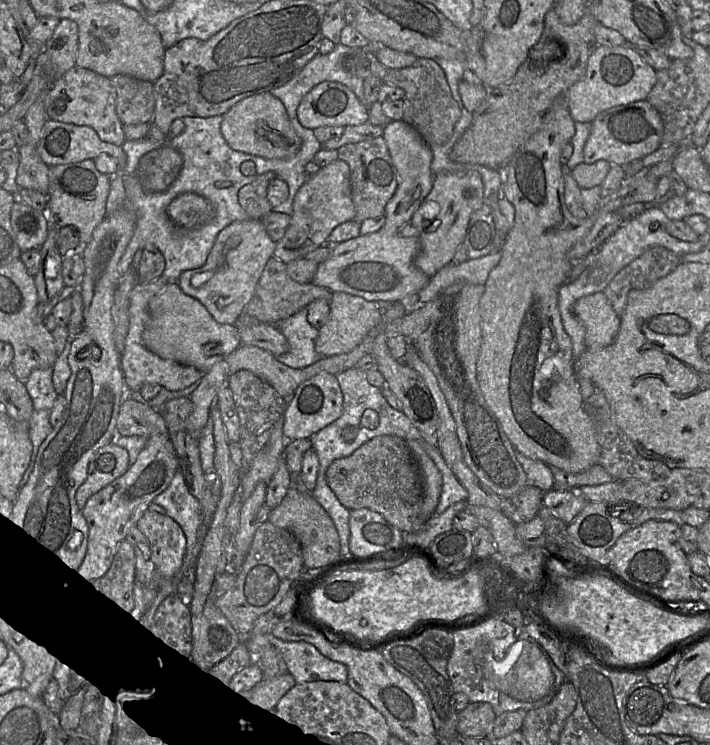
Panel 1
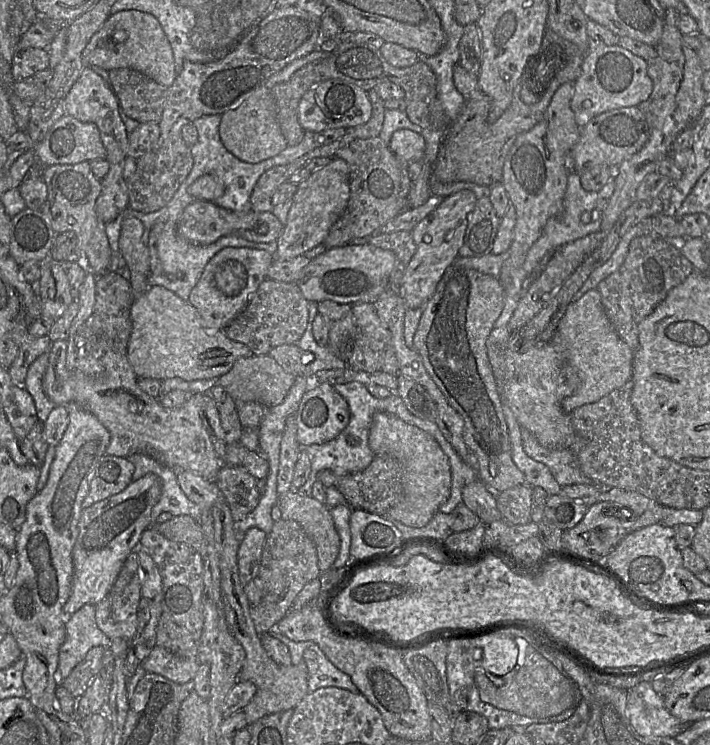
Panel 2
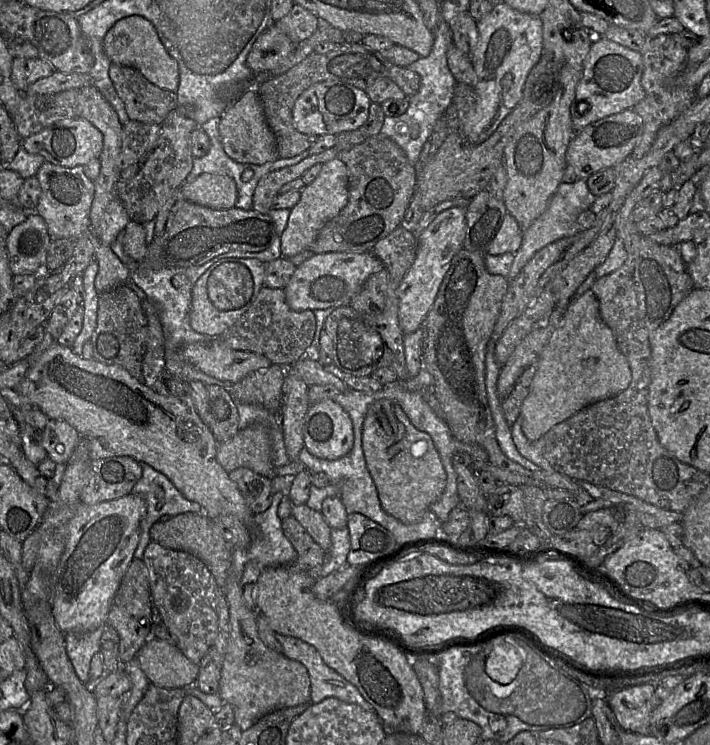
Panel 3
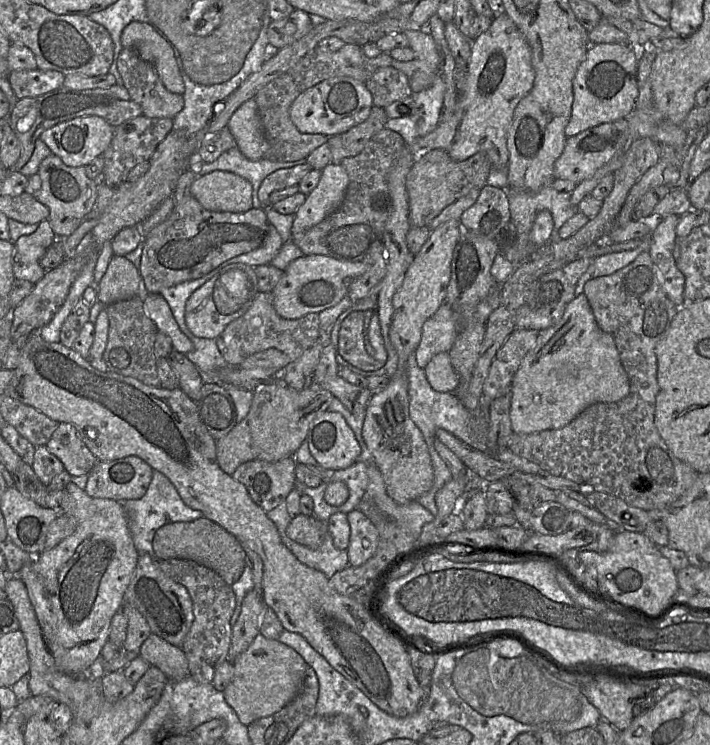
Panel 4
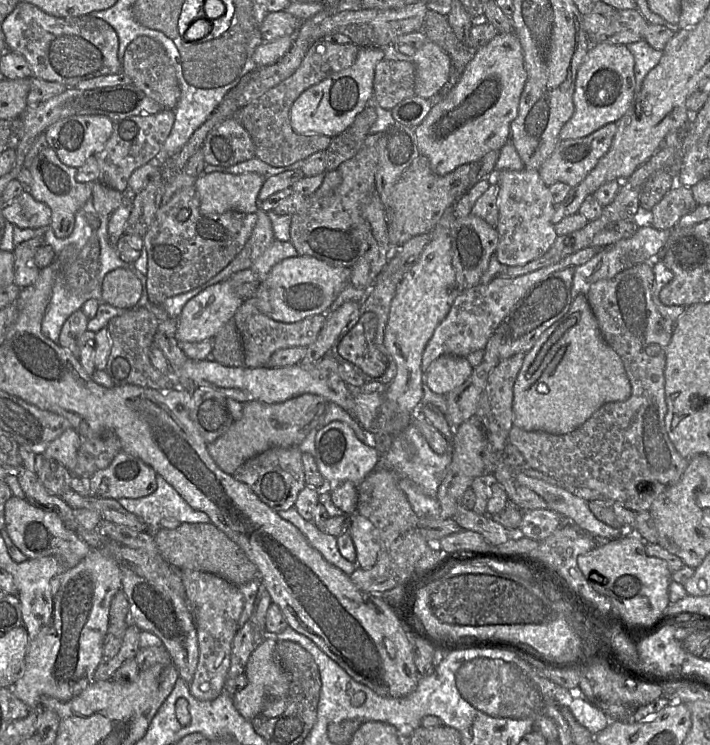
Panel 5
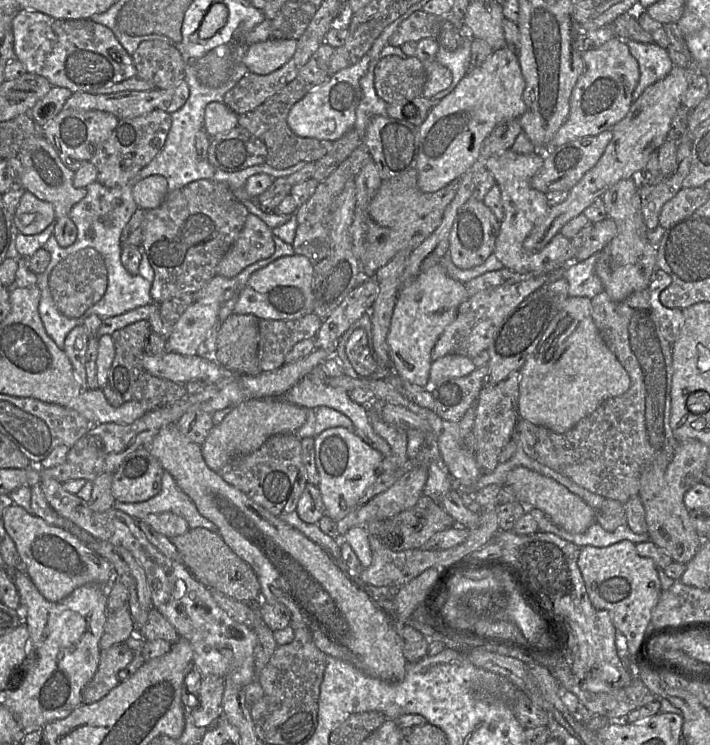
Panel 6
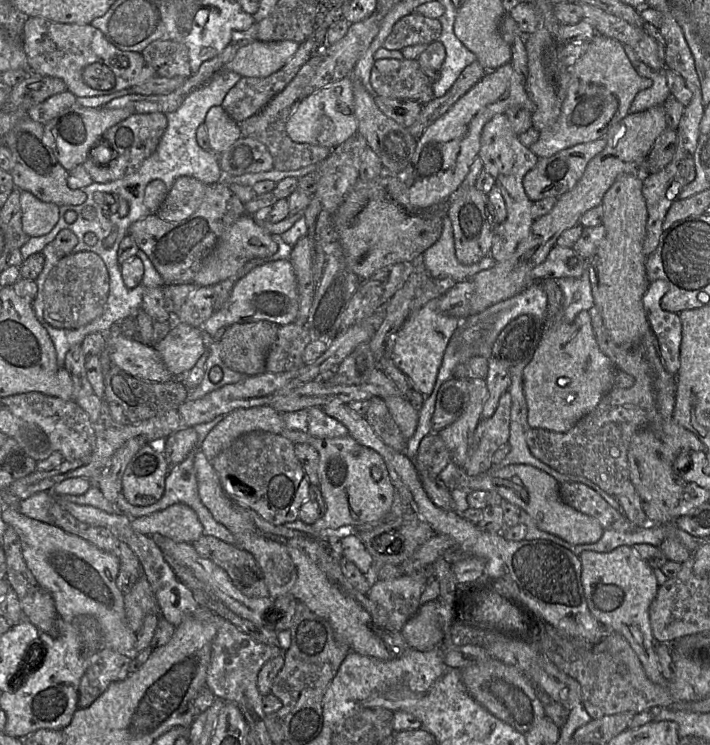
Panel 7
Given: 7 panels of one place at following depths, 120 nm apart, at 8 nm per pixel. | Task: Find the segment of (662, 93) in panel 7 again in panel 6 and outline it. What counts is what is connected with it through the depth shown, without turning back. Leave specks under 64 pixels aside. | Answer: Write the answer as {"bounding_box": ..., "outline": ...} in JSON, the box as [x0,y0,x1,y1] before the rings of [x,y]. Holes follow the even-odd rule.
{"bounding_box":[623,39,674,102],"outline":[[[628,39],[623,41],[627,44],[631,55],[639,63],[639,82],[632,94],[632,102],[634,102],[647,87],[665,78],[674,65],[667,50],[655,43],[641,43]]]}

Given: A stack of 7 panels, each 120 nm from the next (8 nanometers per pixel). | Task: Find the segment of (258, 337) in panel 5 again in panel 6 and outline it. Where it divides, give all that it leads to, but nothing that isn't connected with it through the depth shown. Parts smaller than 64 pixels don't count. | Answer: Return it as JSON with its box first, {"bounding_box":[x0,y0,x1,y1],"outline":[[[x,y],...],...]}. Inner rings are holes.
{"bounding_box":[258,313,322,372],"outline":[[[314,313],[296,320],[259,319],[258,363],[263,372],[282,367],[292,348],[306,339],[316,338],[322,321]]]}

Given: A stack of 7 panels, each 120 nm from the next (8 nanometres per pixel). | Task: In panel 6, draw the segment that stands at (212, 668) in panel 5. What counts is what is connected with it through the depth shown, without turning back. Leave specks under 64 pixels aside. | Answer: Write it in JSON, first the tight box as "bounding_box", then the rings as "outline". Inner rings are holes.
{"bounding_box":[192,675,225,727],"outline":[[[210,675],[202,677],[198,700],[199,704],[192,710],[192,718],[197,727],[211,727],[223,716],[223,694],[225,678]]]}

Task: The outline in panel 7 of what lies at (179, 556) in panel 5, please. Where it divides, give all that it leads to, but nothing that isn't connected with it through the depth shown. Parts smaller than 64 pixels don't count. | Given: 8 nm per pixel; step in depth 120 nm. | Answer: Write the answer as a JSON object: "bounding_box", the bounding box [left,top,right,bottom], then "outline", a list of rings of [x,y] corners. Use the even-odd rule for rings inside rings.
{"bounding_box":[192,534,269,598],"outline":[[[204,534],[192,545],[200,556],[224,569],[242,594],[250,598],[269,597],[263,572],[250,552]]]}

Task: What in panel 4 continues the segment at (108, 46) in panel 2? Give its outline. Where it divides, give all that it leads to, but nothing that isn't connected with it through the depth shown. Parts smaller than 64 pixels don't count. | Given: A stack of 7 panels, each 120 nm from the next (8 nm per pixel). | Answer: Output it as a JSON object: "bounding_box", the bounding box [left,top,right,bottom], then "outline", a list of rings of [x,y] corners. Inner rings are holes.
{"bounding_box":[121,22,184,94],"outline":[[[130,22],[121,33],[121,44],[123,48],[134,49],[143,60],[153,64],[167,90],[175,94],[184,93],[184,82],[174,51],[150,24]]]}

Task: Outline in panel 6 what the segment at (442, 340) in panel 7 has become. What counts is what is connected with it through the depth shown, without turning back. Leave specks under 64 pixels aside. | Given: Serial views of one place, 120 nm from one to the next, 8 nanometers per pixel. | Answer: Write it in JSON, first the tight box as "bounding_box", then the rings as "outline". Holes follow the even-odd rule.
{"bounding_box":[387,263,467,390],"outline":[[[440,263],[421,272],[411,283],[400,289],[387,341],[393,370],[403,380],[430,390],[432,350],[445,328],[455,320],[459,306],[467,298],[465,285],[450,278]]]}

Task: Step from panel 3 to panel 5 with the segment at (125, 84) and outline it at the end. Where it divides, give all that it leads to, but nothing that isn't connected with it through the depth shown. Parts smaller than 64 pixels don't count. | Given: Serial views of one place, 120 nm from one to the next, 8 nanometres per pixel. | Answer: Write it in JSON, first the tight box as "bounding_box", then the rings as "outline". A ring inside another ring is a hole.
{"bounding_box":[122,35,181,110],"outline":[[[140,35],[127,46],[122,71],[131,79],[132,84],[142,90],[162,106],[162,110],[174,110],[181,96],[176,70],[163,45],[157,40]]]}

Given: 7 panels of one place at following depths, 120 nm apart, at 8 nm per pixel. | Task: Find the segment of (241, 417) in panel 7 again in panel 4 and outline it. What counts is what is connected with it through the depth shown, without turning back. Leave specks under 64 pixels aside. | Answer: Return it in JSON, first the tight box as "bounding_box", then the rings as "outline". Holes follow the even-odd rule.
{"bounding_box":[216,380,334,476],"outline":[[[279,380],[264,383],[254,390],[248,415],[224,438],[217,441],[216,455],[220,468],[232,476],[239,466],[253,460],[276,462],[292,457],[306,441],[313,421],[326,412],[334,396],[331,392],[311,385],[295,390]]]}

